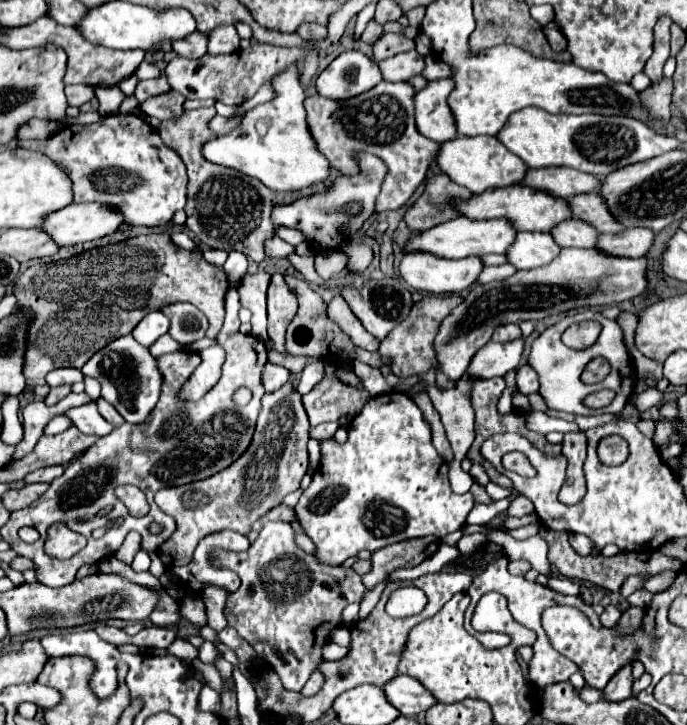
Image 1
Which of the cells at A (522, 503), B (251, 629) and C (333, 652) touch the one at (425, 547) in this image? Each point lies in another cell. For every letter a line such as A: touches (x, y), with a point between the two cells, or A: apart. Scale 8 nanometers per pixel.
A: apart
B: touches (364, 584)
C: apart

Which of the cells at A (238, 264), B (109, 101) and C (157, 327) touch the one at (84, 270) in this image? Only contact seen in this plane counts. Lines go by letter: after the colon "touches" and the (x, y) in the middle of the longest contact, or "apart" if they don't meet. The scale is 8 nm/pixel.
A: touches (226, 277)
B: apart
C: touches (143, 317)

